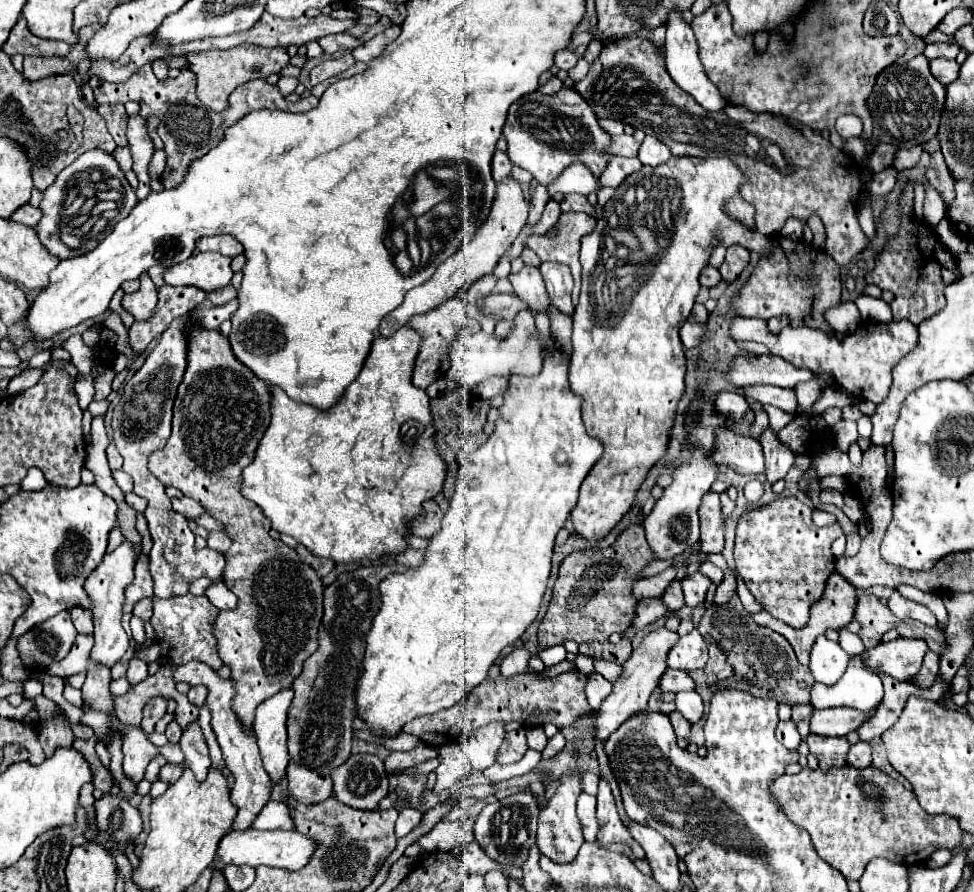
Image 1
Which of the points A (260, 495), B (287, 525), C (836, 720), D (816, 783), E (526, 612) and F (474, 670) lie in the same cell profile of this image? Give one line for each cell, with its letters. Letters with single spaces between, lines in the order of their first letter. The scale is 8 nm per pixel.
A B
C
D
E F

